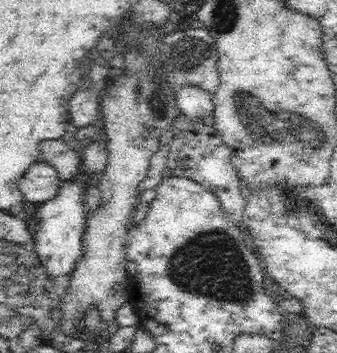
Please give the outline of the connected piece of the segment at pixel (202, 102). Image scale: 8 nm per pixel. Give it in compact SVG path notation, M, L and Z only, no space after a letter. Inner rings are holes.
M197 86L174 87L178 110L189 119L201 119L214 112L211 94Z

